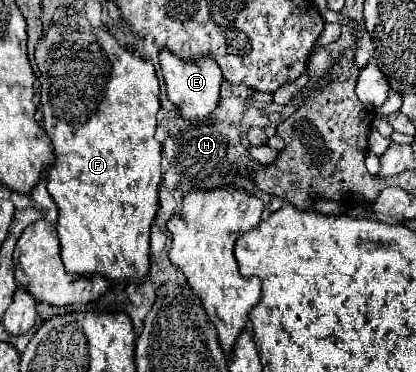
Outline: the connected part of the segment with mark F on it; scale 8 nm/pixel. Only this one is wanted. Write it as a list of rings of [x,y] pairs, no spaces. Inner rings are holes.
[[[78,18],[76,22],[56,22],[54,26],[50,26],[40,44],[36,46],[36,62],[40,68],[40,108],[44,112],[44,128],[54,144],[54,152],[56,152],[56,162],[54,166],[48,170],[48,192],[54,198],[56,206],[58,206],[58,238],[60,238],[60,246],[62,246],[62,262],[66,272],[76,274],[76,276],[86,276],[86,274],[100,274],[108,280],[114,282],[144,282],[144,278],[148,276],[148,268],[150,268],[150,228],[152,222],[156,218],[158,212],[158,190],[162,184],[162,146],[156,140],[156,114],[160,110],[160,100],[158,100],[158,78],[154,72],[154,66],[148,60],[142,60],[140,56],[136,56],[134,52],[126,50],[124,46],[120,46],[102,26],[92,26],[88,24],[86,18]]]

